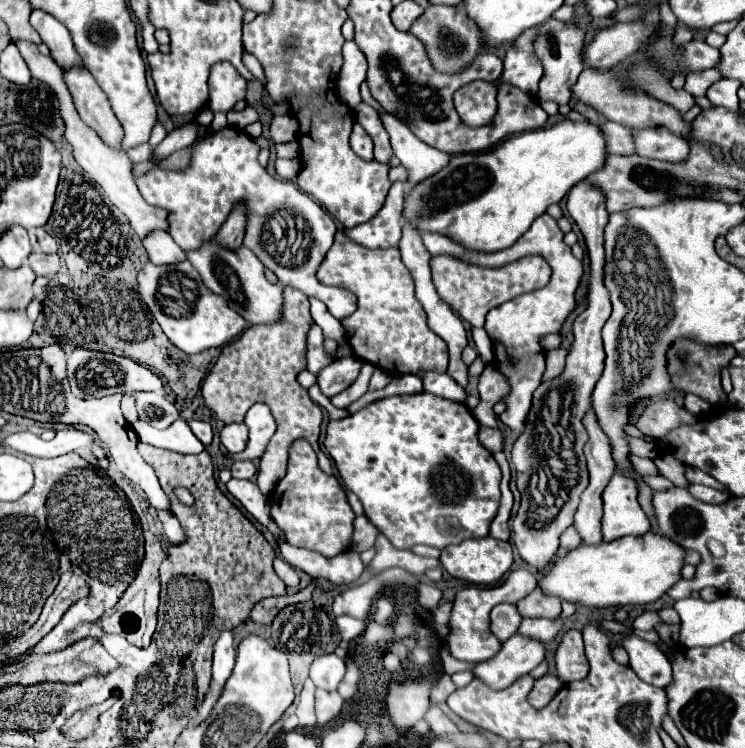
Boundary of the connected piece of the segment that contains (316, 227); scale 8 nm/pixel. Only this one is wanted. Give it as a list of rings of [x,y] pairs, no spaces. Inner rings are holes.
[[[226,126],[194,145],[192,163],[186,171],[164,171],[164,169],[156,167],[146,173],[144,177],[136,179],[136,183],[138,183],[142,197],[150,205],[168,209],[170,235],[184,251],[196,251],[204,241],[210,241],[214,237],[214,233],[220,229],[220,225],[228,219],[230,211],[238,203],[244,203],[248,209],[248,221],[246,221],[242,245],[252,249],[254,255],[262,261],[262,265],[266,269],[270,269],[272,273],[276,273],[278,283],[296,287],[308,297],[318,297],[336,319],[344,319],[344,317],[352,315],[356,309],[354,293],[340,289],[340,287],[322,285],[316,279],[316,271],[318,271],[322,259],[326,257],[328,249],[332,247],[336,223],[312,197],[302,193],[292,181],[270,177],[268,171],[258,163],[258,153],[260,153],[260,147],[252,141],[252,137],[248,137],[240,129]]]

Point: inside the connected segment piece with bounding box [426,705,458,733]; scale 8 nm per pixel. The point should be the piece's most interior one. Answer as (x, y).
(438, 721)

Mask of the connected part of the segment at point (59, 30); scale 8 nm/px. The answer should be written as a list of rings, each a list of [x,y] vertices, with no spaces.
[[[34,9],[30,23],[34,29],[38,29],[38,33],[42,35],[42,41],[48,45],[48,49],[52,53],[52,59],[62,69],[68,69],[72,65],[82,65],[68,29],[56,17],[52,17],[50,13],[46,13],[42,9]]]

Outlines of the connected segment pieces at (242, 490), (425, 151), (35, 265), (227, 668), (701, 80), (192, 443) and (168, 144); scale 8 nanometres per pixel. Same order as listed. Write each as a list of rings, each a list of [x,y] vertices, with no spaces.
[[[230,479],[226,483],[228,491],[246,507],[246,511],[258,519],[262,525],[268,525],[272,521],[270,517],[270,505],[268,499],[260,493],[258,485],[252,481],[242,481],[242,479]]]
[[[382,113],[382,121],[386,131],[390,133],[394,155],[408,169],[408,189],[432,177],[450,163],[448,153],[442,153],[422,143],[406,125],[402,125],[400,119],[392,117],[390,113]]]
[[[34,251],[28,257],[30,267],[34,269],[36,275],[54,275],[60,269],[60,257],[56,253],[42,253],[42,251]]]
[[[224,629],[216,641],[216,647],[214,647],[214,667],[212,667],[212,683],[210,683],[210,691],[200,707],[200,715],[196,717],[194,723],[200,723],[202,719],[208,717],[208,713],[212,711],[212,705],[214,701],[220,697],[222,693],[222,687],[226,683],[226,679],[230,677],[232,673],[232,667],[234,667],[234,657],[236,657],[236,651],[234,651],[234,645],[232,645],[232,629]]]
[[[716,69],[692,71],[692,73],[686,73],[686,85],[684,85],[684,89],[688,93],[692,93],[694,97],[700,97],[700,95],[706,95],[708,87],[714,85],[718,79],[722,79],[722,75]]]
[[[140,419],[132,423],[131,427],[138,433],[142,443],[148,443],[154,447],[164,447],[178,453],[202,453],[204,451],[204,445],[196,439],[196,435],[192,433],[190,425],[184,419],[178,419],[168,429],[162,429],[162,431],[154,429],[152,425]]]
[[[188,123],[188,125],[176,127],[170,135],[166,135],[166,139],[156,149],[152,149],[154,157],[156,159],[166,159],[174,151],[190,145],[194,141],[194,137],[196,137],[196,129],[198,129],[198,123]]]

